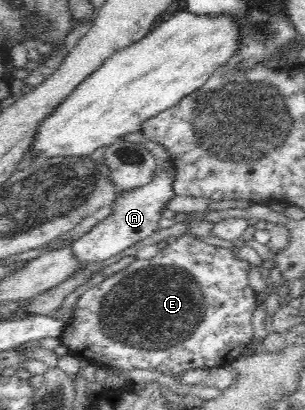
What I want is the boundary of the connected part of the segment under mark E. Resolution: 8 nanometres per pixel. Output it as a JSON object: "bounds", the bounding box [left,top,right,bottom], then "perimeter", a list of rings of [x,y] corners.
{"bounds":[60,231,258,380],"perimeter":[[[189,231],[181,237],[169,238],[167,239],[168,246],[160,250],[151,260],[137,259],[124,270],[113,274],[113,276],[105,277],[103,282],[99,282],[97,286],[91,286],[87,292],[83,292],[74,306],[72,317],[65,322],[66,326],[60,336],[60,342],[67,346],[68,353],[105,368],[110,367],[122,369],[123,371],[133,368],[157,370],[163,375],[170,375],[178,380],[182,373],[195,370],[195,368],[231,367],[234,360],[243,356],[241,354],[247,350],[247,345],[252,342],[254,334],[251,318],[258,300],[249,282],[249,272],[252,266],[247,261],[241,260],[235,251],[205,244],[205,242],[199,241],[199,238],[199,236],[193,235]]]}

